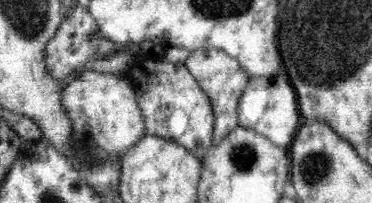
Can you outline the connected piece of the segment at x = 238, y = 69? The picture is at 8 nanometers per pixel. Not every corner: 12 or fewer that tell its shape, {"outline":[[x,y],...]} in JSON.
{"outline":[[193,50],[184,63],[212,103],[212,150],[239,127],[250,76],[223,50]]}

